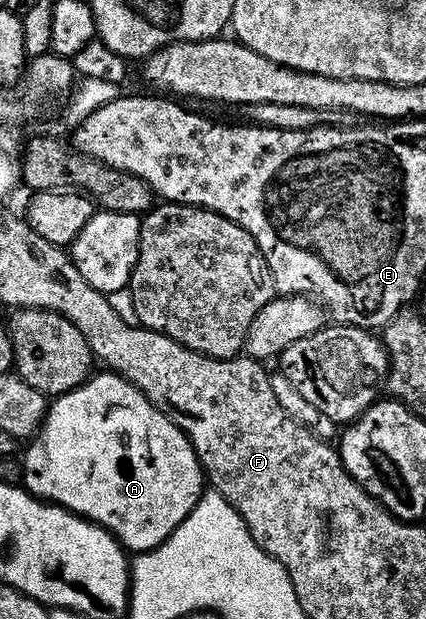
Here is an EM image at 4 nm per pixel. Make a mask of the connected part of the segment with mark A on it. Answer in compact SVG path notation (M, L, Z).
M109 369L100 371L91 374L90 378L81 383L79 387L57 396L47 406L46 418L42 420L42 425L33 438L25 444L25 447L27 446L26 452L20 455L22 465L21 486L29 491L35 499L53 503L55 507L63 507L66 511L72 511L76 515L81 515L83 519L89 519L90 522L97 523L98 526L110 532L127 552L150 551L153 547L160 546L182 524L184 517L188 517L188 513L192 513L192 509L202 500L204 472L201 465L198 464L198 454L194 452L194 446L190 444L190 438L163 411L153 407L148 401L148 397L144 397L144 393L140 393L140 389L136 389L136 385L132 385L129 379L122 375L116 375Z

